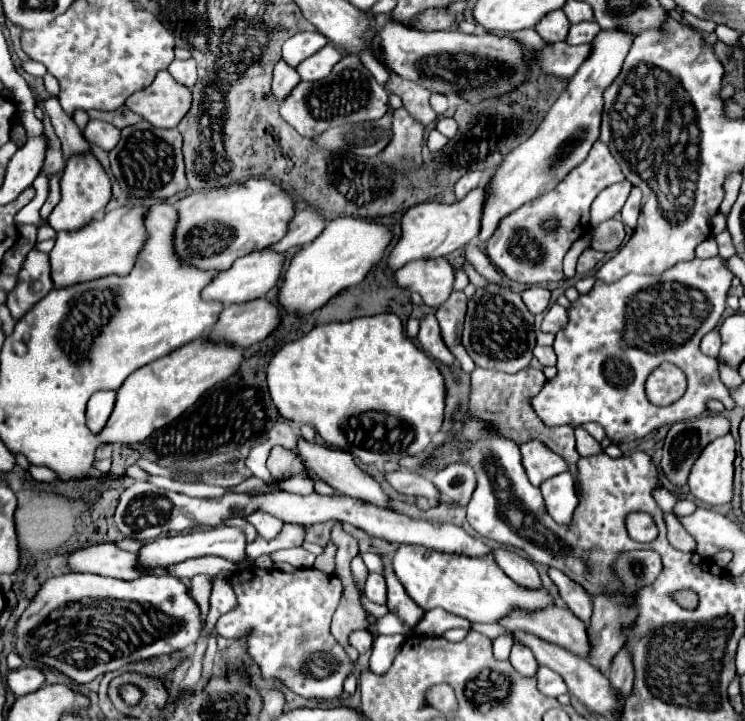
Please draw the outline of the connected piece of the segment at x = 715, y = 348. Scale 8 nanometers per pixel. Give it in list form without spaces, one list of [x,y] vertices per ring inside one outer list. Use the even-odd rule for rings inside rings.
[[[712,330],[702,338],[702,352],[706,356],[712,356],[712,358],[716,358],[720,354],[720,334],[718,334],[718,330]]]

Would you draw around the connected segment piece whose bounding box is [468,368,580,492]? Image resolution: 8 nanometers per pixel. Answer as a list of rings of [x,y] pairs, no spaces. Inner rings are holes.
[[[476,368],[472,372],[472,394],[470,394],[468,412],[484,418],[494,428],[500,428],[506,436],[510,436],[518,444],[524,444],[530,438],[542,440],[550,450],[554,450],[558,456],[562,456],[566,460],[570,474],[576,478],[576,492],[580,492],[578,464],[576,464],[580,460],[580,454],[576,452],[576,444],[574,444],[574,428],[572,426],[546,426],[536,416],[536,412],[530,404],[530,400],[542,390],[544,384],[546,384],[546,378],[544,378],[542,370],[538,370],[538,368],[524,368],[516,374]]]

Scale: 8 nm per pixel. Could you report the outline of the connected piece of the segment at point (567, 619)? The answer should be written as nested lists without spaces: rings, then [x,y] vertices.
[[[542,608],[540,612],[528,612],[528,616],[524,616],[524,612],[512,612],[512,616],[508,616],[508,620],[500,620],[500,624],[508,630],[520,630],[562,646],[586,660],[592,650],[586,624],[568,608]]]

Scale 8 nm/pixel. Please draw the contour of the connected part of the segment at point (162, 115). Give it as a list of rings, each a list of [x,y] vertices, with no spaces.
[[[164,70],[148,88],[132,94],[126,106],[156,128],[176,128],[190,110],[190,102],[192,92]]]

